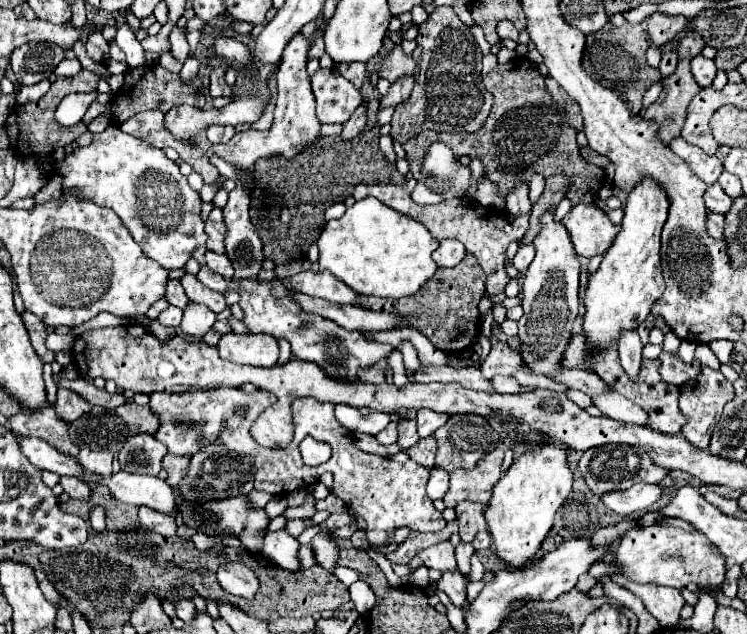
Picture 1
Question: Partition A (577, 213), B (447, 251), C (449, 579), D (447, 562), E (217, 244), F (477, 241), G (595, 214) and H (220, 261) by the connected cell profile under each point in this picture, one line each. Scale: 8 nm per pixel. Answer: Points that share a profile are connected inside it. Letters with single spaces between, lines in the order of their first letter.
A G
B
C
D
E
F
H

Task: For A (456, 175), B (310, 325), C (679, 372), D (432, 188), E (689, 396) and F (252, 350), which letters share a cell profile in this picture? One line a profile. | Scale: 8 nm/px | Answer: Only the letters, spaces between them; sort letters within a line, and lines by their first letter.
A D
B
C
E
F

